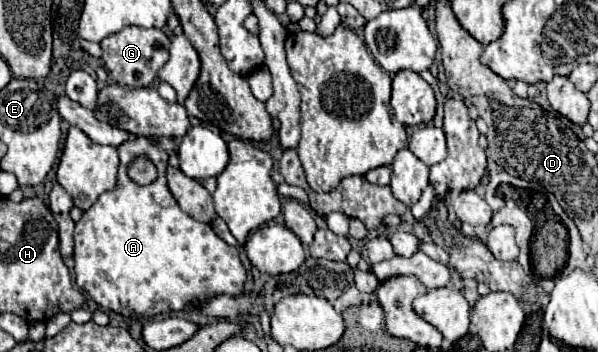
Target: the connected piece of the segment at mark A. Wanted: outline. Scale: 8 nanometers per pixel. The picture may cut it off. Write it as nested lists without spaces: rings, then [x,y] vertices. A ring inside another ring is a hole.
[[[158,136],[158,144],[152,142],[152,138],[132,138],[118,146],[120,166],[118,166],[118,182],[116,188],[110,192],[104,192],[76,222],[74,232],[74,272],[76,272],[76,284],[80,290],[88,292],[92,300],[98,302],[102,310],[114,310],[122,316],[146,316],[152,318],[156,314],[174,312],[174,310],[192,310],[188,304],[192,300],[206,300],[216,294],[242,294],[244,282],[246,282],[246,270],[240,262],[238,248],[226,244],[210,224],[198,222],[192,216],[184,214],[174,200],[174,196],[168,190],[166,184],[166,168],[168,158],[172,154],[172,148],[178,148],[174,138]],[[136,156],[148,156],[160,176],[156,182],[148,186],[134,184],[128,174],[128,162]]]

